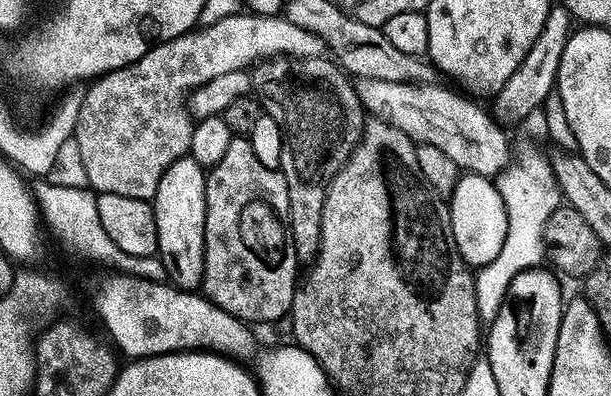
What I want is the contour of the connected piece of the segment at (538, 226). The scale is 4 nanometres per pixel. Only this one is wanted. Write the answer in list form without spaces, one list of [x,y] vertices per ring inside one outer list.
[[[525,149],[516,154],[515,163],[501,170],[495,178],[499,195],[505,204],[509,216],[507,223],[507,239],[503,243],[503,251],[491,259],[491,263],[480,266],[476,270],[477,312],[482,318],[492,319],[505,301],[509,284],[516,273],[542,264],[545,257],[543,234],[547,219],[563,203],[561,188],[557,186],[557,176],[553,174],[552,164],[541,153],[533,149]]]

